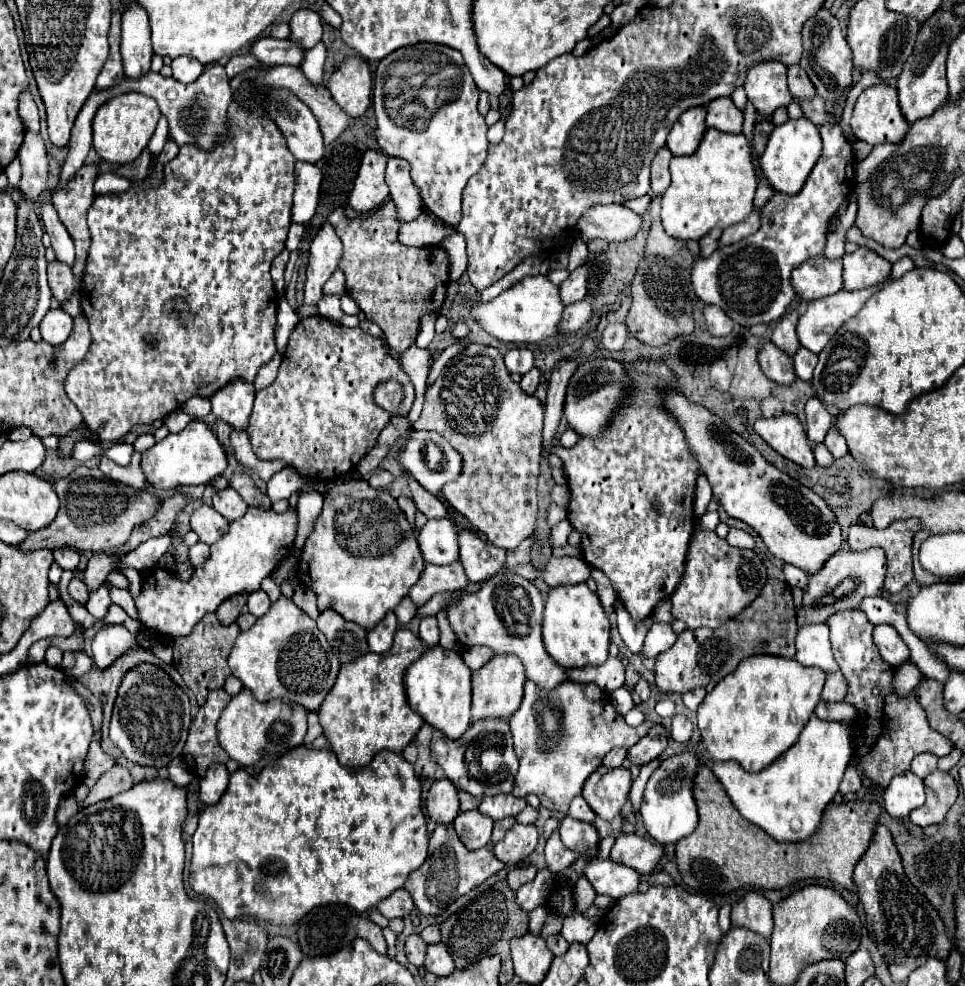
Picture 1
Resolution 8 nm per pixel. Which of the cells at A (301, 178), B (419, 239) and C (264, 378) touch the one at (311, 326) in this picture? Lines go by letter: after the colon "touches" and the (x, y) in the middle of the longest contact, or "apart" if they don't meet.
A: apart
B: apart
C: touches (276, 375)

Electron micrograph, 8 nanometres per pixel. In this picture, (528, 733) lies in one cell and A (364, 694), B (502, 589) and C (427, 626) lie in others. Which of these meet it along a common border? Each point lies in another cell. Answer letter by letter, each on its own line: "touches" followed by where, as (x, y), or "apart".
A: apart
B: touches (536, 684)
C: apart

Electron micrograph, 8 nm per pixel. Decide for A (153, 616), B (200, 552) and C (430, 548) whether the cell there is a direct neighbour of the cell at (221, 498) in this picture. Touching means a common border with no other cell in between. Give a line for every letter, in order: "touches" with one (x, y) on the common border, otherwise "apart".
A: touches (241, 516)
B: apart
C: apart

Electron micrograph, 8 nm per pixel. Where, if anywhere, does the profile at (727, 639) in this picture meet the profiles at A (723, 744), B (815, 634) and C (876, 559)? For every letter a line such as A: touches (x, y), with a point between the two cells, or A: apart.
A: touches (749, 656)
B: touches (795, 642)
C: touches (795, 620)

